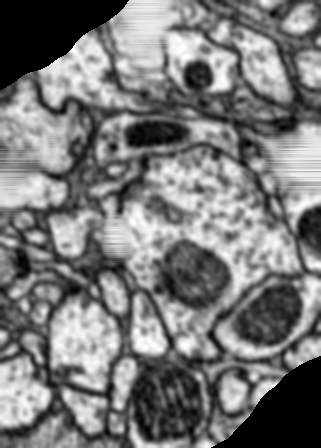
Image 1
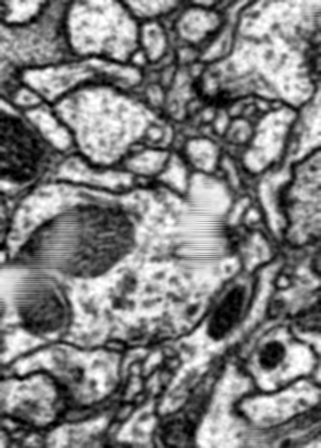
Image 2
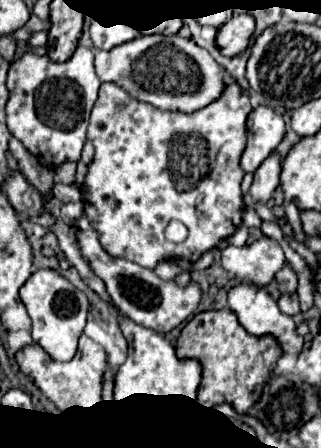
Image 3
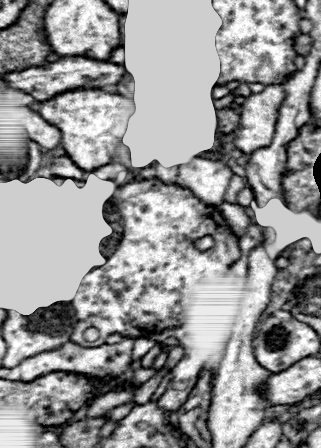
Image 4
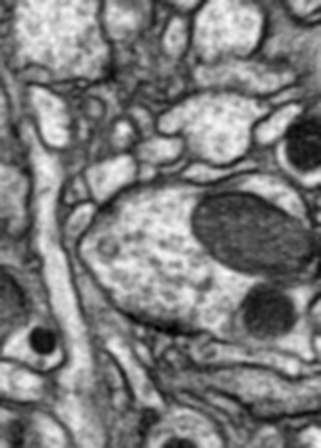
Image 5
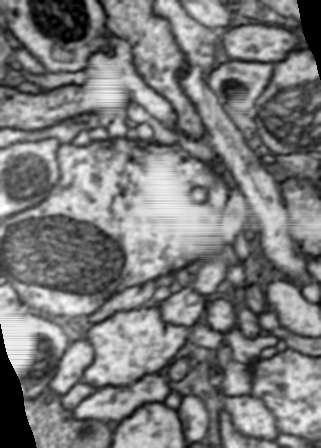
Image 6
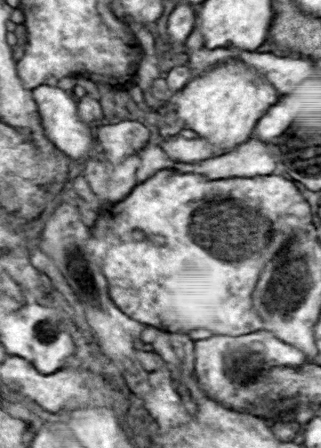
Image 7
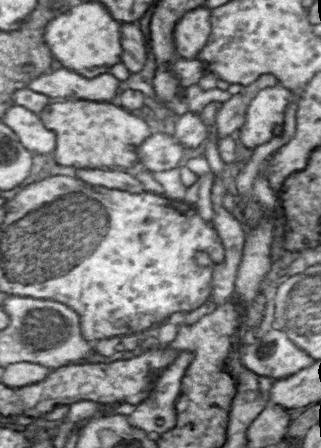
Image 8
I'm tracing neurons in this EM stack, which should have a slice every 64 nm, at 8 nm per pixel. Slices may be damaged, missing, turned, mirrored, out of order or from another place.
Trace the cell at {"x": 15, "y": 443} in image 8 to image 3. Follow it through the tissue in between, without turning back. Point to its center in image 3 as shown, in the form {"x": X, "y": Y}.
{"x": 5, "y": 13}

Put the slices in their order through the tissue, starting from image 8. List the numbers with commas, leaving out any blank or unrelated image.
8, 6, 5, 4, 2, 7, 1, 3

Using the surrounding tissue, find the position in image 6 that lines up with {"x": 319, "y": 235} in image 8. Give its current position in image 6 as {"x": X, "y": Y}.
{"x": 318, "y": 182}

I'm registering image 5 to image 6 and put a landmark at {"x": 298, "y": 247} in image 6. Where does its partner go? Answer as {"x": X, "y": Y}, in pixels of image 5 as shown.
{"x": 25, "y": 174}

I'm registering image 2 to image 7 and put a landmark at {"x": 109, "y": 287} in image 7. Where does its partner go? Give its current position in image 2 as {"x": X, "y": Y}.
{"x": 209, "y": 304}

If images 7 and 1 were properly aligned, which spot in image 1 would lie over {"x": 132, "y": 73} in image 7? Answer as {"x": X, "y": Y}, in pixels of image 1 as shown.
{"x": 15, "y": 273}

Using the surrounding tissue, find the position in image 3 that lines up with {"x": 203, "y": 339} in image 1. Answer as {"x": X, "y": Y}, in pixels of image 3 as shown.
{"x": 223, "y": 97}

